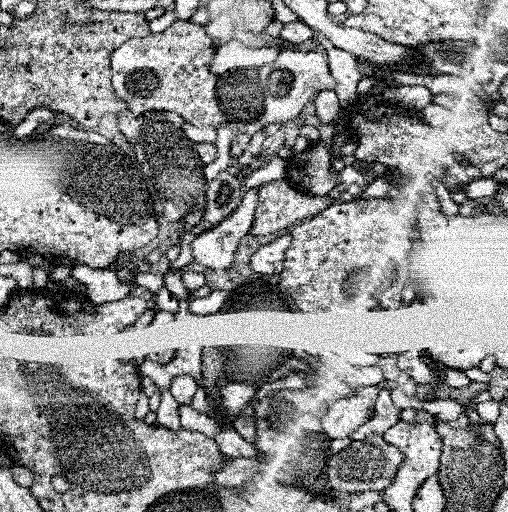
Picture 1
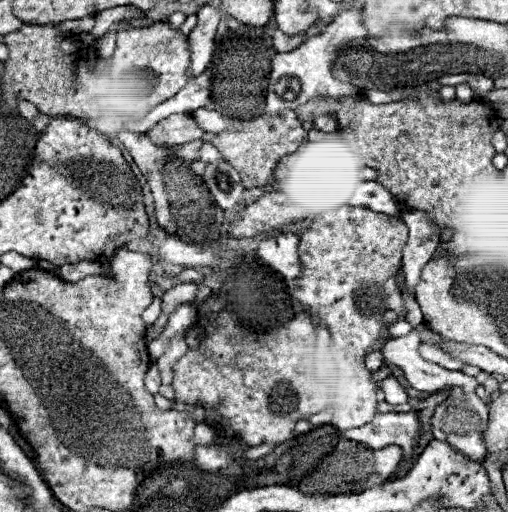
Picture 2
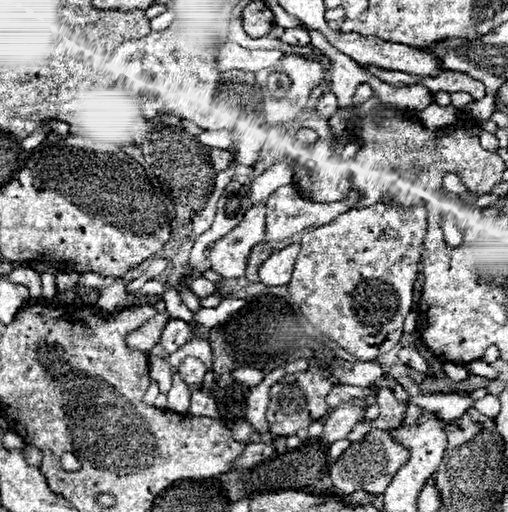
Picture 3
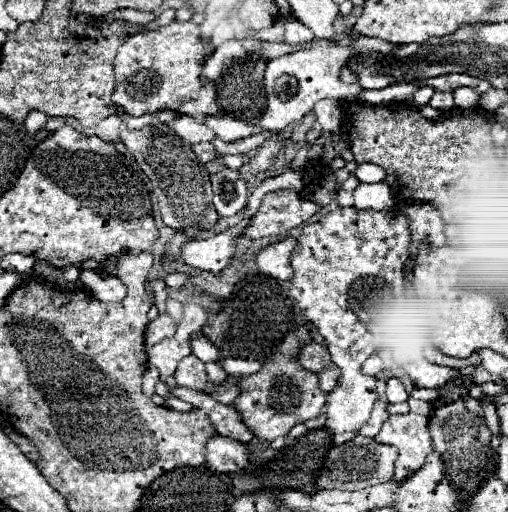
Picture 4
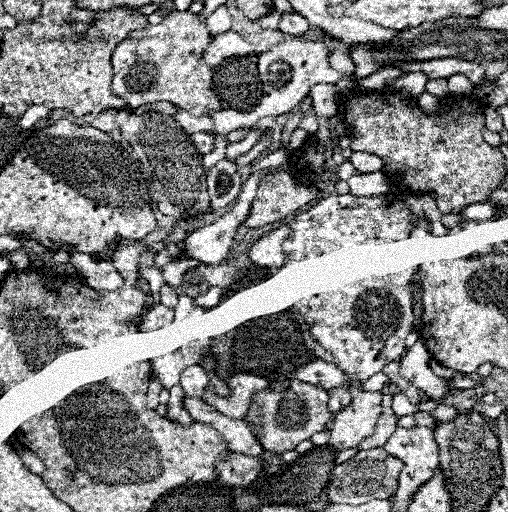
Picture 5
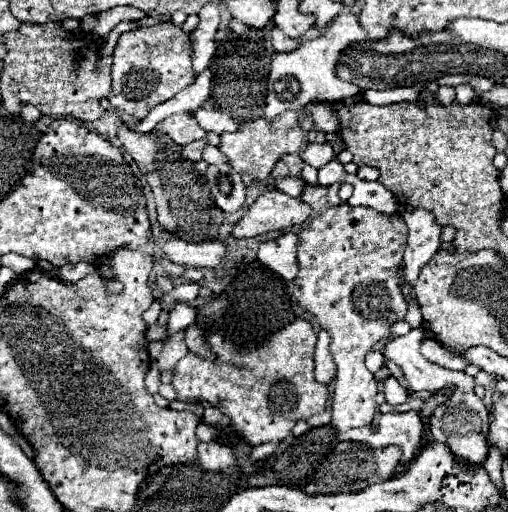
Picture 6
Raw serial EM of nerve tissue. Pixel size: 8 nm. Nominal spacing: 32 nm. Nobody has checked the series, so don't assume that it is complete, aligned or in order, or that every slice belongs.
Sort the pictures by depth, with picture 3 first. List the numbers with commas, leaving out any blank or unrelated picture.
3, 1, 5, 4, 6, 2

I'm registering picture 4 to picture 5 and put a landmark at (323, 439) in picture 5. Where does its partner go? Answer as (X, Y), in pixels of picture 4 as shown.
(316, 424)

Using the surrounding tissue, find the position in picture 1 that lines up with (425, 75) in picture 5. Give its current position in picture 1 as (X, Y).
(428, 89)

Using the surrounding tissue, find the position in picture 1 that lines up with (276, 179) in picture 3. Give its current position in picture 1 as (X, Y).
(266, 175)

